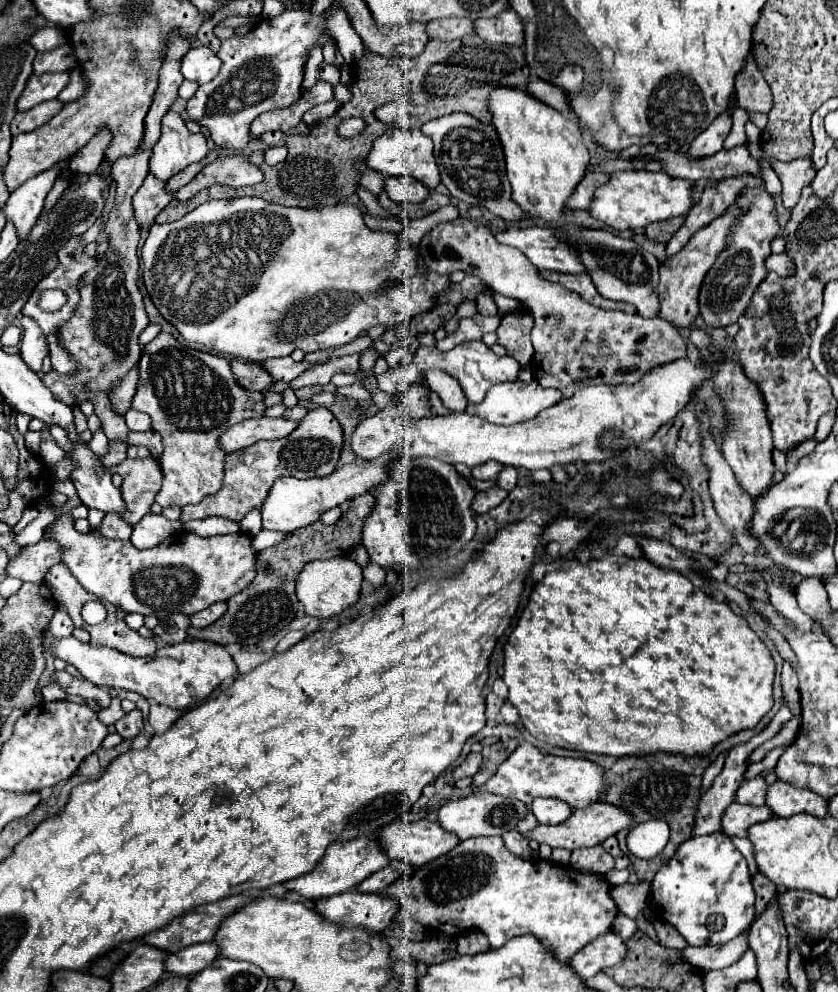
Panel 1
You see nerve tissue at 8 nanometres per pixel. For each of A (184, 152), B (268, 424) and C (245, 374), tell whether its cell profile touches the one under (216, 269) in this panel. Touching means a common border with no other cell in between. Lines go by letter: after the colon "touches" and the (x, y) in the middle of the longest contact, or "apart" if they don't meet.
A: apart
B: apart
C: touches (247, 361)

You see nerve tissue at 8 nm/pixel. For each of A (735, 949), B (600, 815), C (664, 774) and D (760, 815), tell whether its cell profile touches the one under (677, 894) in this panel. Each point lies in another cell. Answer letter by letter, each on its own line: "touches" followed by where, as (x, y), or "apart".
A: touches (718, 944)
B: apart
C: touches (670, 857)
D: touches (725, 834)

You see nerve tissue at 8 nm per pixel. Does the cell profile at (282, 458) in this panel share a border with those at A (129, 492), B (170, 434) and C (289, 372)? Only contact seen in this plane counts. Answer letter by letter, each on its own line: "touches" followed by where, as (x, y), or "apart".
A: apart
B: touches (215, 492)
C: apart

